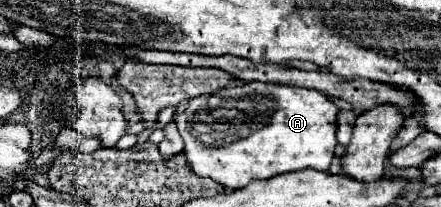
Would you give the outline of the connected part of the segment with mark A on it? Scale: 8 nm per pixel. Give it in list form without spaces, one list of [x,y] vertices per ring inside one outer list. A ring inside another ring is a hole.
[[[245,82],[239,86],[229,86],[211,96],[193,98],[175,116],[175,122],[185,140],[187,162],[191,164],[195,174],[213,178],[229,190],[239,190],[253,180],[267,180],[293,170],[329,170],[337,146],[337,114],[339,108],[317,90],[265,82]]]

